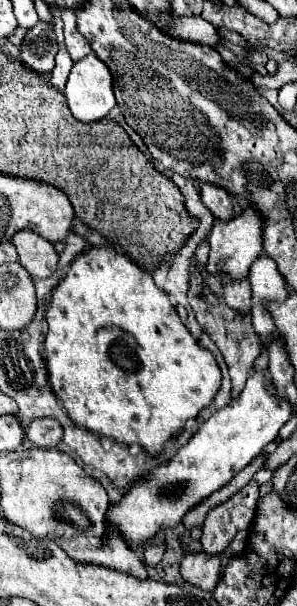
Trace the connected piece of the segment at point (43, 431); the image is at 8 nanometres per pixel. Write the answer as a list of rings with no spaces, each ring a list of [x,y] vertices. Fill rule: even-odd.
[[[43,417],[43,419],[33,419],[29,423],[27,437],[37,447],[55,447],[61,441],[61,431],[63,427],[55,419]]]

